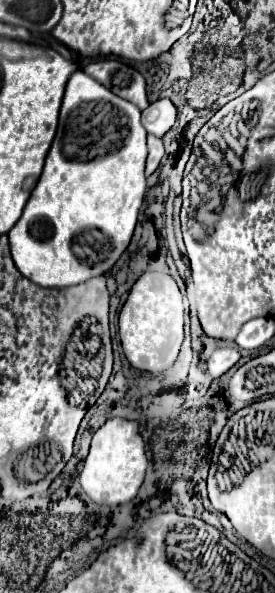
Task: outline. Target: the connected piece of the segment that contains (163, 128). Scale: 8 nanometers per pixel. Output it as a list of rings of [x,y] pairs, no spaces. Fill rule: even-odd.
[[[158,98],[142,110],[142,124],[154,136],[164,136],[176,122],[176,106],[170,98]]]

